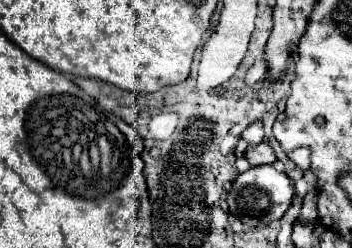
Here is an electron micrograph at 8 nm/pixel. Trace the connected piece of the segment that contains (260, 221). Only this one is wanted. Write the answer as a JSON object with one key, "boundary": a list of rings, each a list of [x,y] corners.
{"boundary":[[[259,165],[237,175],[237,179],[231,183],[231,189],[227,191],[225,209],[249,227],[263,227],[271,221],[279,221],[285,215],[293,195],[295,191],[291,187],[291,179],[283,171],[275,169],[273,165]]]}

